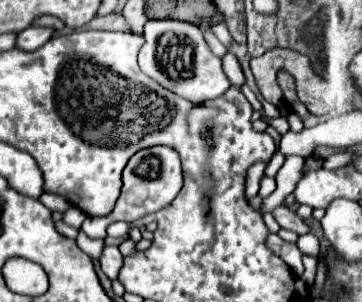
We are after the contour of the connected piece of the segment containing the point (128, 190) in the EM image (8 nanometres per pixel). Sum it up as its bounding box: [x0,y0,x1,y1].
[81,146,182,239]

